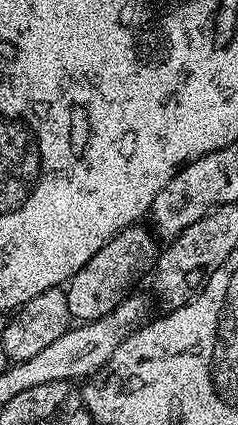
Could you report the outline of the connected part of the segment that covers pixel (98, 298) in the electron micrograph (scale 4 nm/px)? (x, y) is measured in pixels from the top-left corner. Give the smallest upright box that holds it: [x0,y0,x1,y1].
[65,223,160,322]

